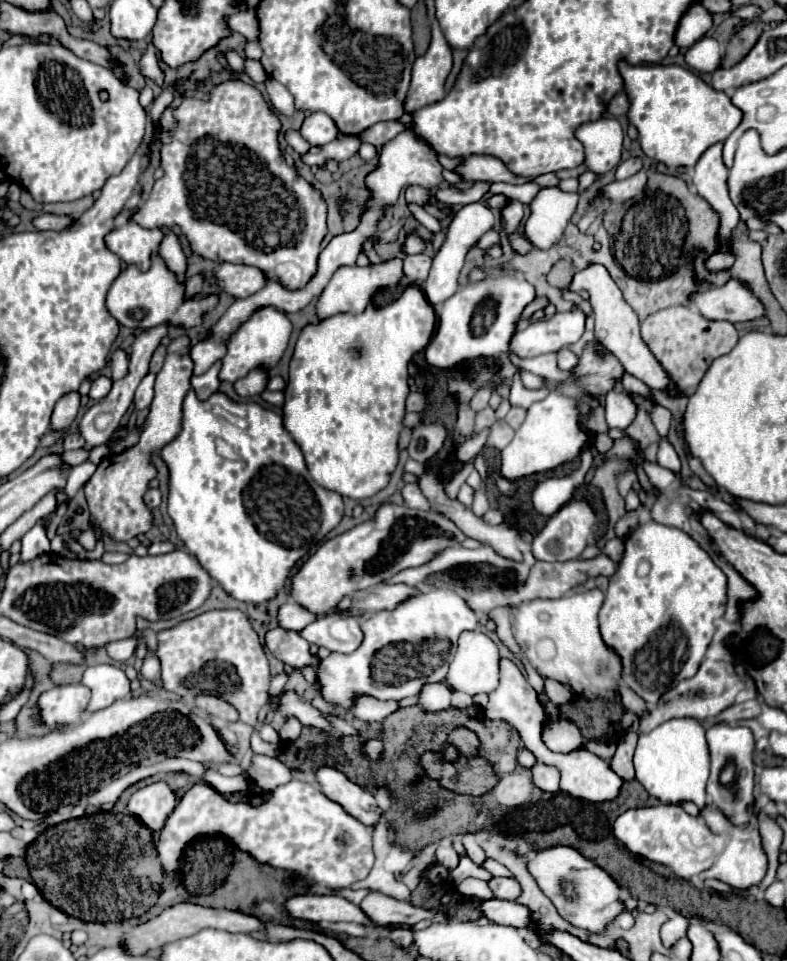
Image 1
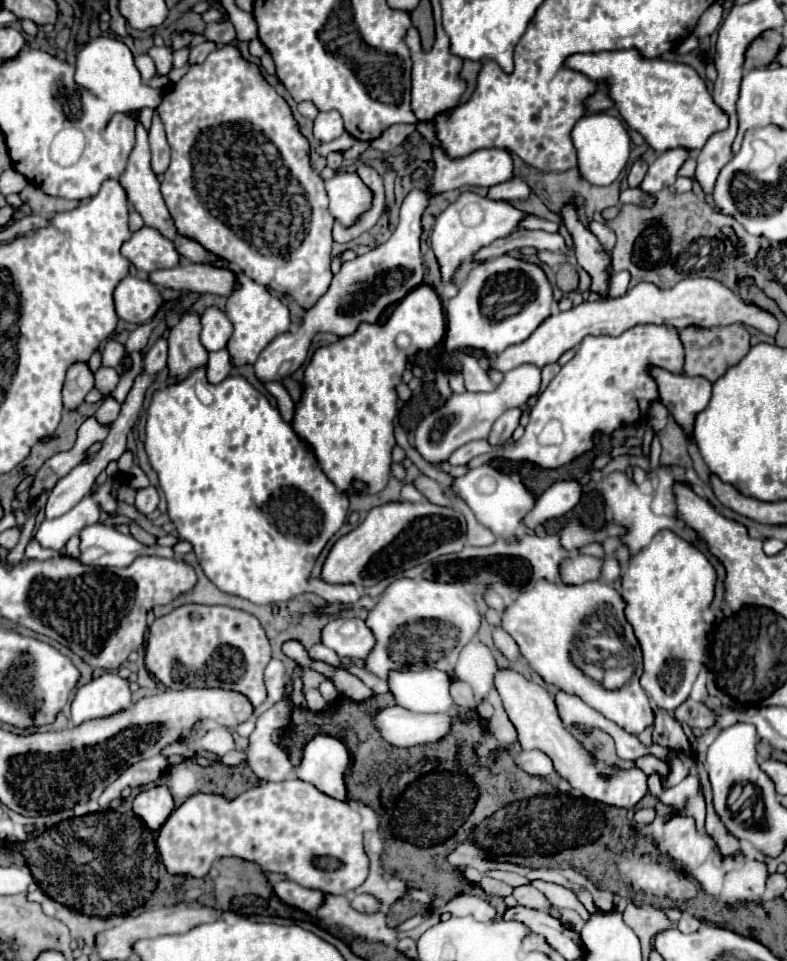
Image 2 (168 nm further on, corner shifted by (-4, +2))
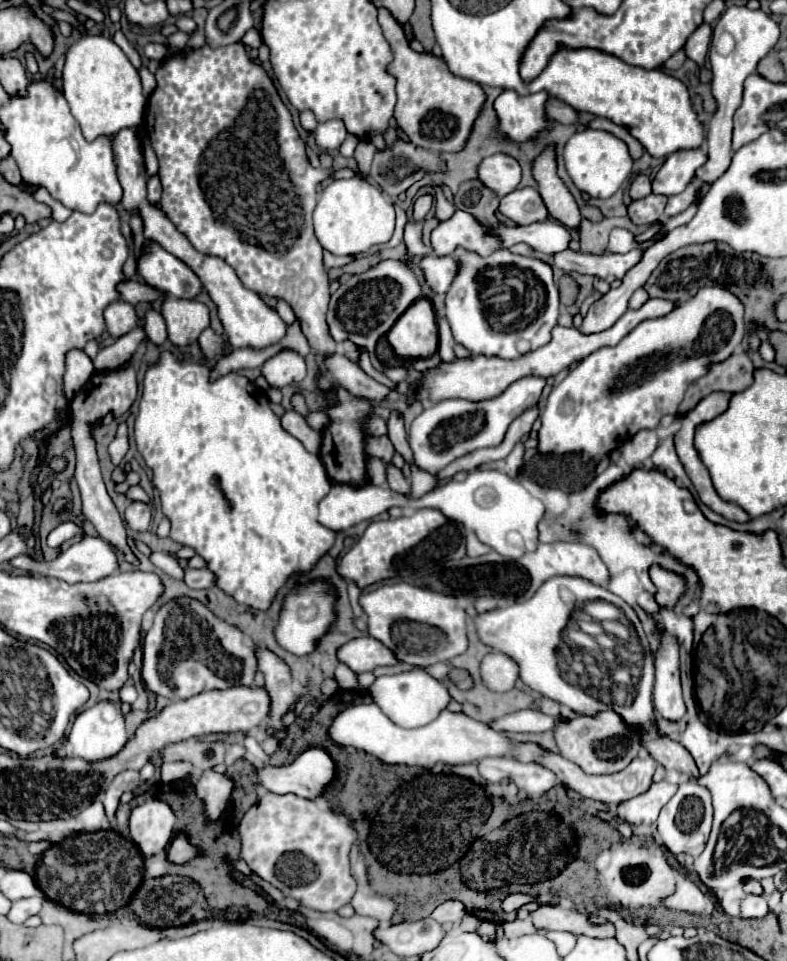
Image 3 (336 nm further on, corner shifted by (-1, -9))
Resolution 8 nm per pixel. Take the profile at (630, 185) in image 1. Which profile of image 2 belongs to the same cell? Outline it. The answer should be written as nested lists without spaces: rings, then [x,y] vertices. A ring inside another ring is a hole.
[[[675,148],[675,150],[667,150],[667,152],[659,154],[659,158],[649,166],[639,188],[643,192],[651,194],[651,192],[659,192],[663,188],[663,184],[671,186],[677,178],[679,166],[685,162],[687,156],[689,156],[689,152],[685,148]]]

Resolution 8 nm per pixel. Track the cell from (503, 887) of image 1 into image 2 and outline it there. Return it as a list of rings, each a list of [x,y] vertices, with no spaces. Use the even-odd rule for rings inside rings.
[[[531,884],[513,888],[513,898],[515,898],[521,906],[535,908],[535,910],[547,910],[547,912],[549,912],[549,902],[547,902],[547,898],[545,898],[537,888],[533,888]]]

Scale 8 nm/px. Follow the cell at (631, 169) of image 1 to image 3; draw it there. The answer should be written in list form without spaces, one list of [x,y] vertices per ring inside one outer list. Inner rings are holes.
[[[638,175],[630,187],[630,197],[636,201],[636,199],[642,199],[646,195],[652,193],[652,187],[650,187],[650,179],[646,175]]]

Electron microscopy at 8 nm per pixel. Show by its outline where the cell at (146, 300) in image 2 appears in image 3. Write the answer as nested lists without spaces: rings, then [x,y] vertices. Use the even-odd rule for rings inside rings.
[[[114,301],[104,309],[104,321],[106,321],[106,331],[118,339],[122,335],[126,335],[128,331],[132,331],[138,323],[138,315],[134,311],[132,305],[128,305],[126,301]]]

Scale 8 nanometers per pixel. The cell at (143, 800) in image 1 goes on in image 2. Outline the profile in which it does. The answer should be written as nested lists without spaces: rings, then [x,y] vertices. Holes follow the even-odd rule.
[[[155,786],[149,790],[143,790],[135,800],[133,800],[133,812],[145,822],[147,828],[159,830],[163,822],[169,818],[173,812],[175,804],[171,798],[171,792],[167,786]]]

